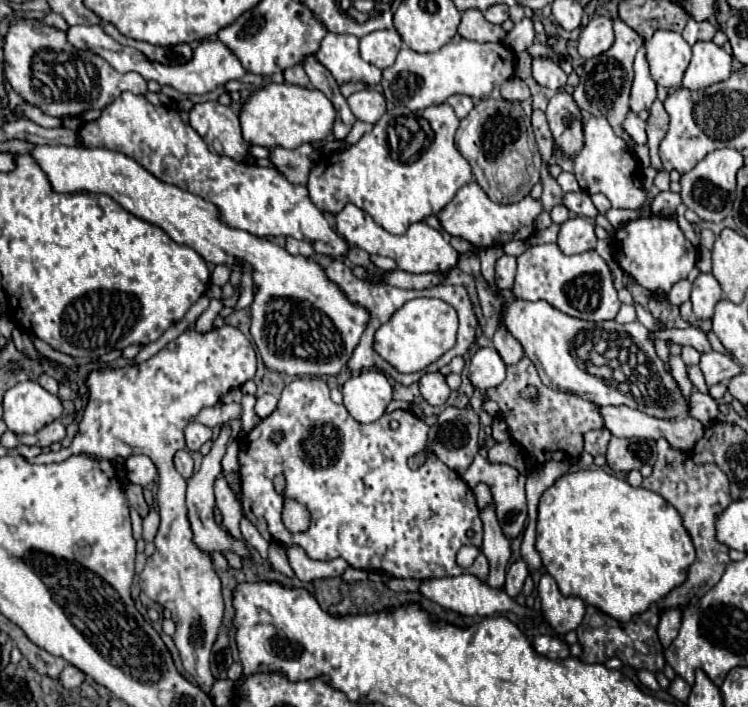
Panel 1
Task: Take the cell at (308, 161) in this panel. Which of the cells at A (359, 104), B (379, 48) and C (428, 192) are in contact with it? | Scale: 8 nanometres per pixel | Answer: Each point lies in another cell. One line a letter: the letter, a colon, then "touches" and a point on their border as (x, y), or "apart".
A: apart
B: apart
C: touches (311, 170)

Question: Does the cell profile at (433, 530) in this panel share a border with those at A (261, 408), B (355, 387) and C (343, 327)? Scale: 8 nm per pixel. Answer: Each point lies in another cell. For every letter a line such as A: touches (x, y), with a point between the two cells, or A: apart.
A: touches (273, 410)
B: touches (357, 420)
C: touches (312, 376)

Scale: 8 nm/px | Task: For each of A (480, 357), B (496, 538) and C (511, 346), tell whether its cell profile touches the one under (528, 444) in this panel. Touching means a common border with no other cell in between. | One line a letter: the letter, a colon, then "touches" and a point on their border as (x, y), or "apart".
A: touches (500, 383)
B: apart
C: touches (517, 362)

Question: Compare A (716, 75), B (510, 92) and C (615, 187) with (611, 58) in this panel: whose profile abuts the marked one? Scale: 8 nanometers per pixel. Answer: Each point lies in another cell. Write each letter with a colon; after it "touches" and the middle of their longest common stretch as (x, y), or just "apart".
A: apart
B: apart
C: touches (610, 126)

